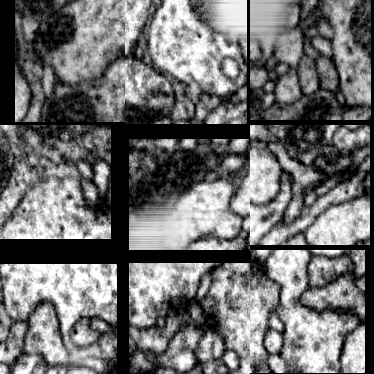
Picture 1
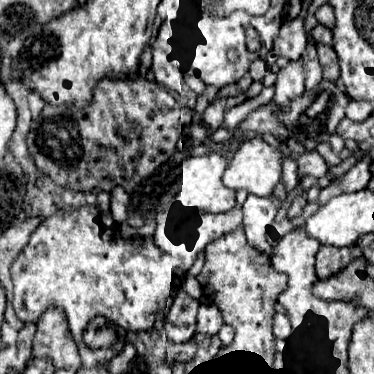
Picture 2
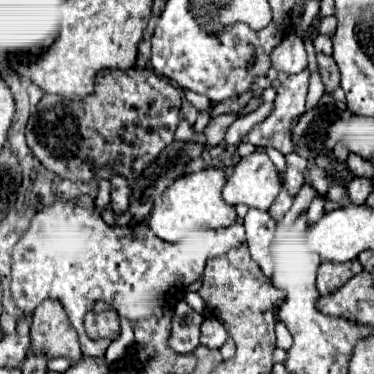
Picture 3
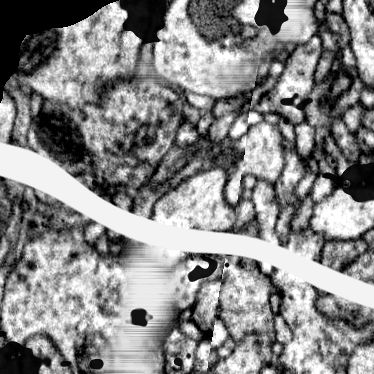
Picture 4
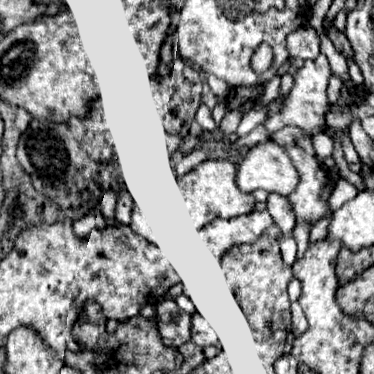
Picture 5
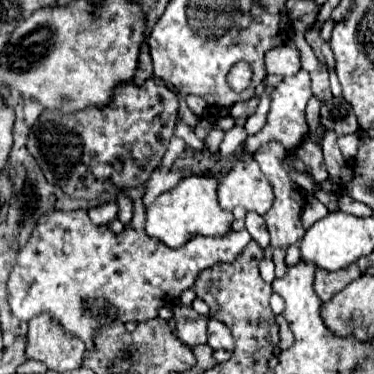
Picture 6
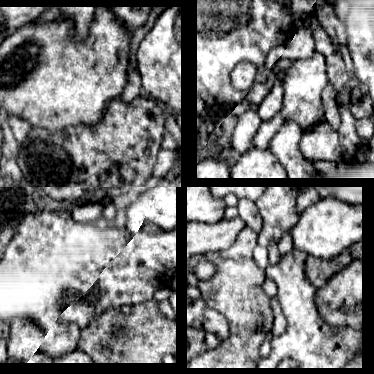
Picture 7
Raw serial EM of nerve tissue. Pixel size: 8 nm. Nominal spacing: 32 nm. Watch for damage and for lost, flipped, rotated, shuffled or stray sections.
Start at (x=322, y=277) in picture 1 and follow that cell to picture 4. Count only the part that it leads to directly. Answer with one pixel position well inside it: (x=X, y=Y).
(x=337, y=256)

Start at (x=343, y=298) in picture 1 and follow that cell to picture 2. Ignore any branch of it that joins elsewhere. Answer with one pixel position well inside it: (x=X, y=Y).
(x=351, y=283)

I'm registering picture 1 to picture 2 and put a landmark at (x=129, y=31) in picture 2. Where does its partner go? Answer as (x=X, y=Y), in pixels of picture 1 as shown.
(x=125, y=16)

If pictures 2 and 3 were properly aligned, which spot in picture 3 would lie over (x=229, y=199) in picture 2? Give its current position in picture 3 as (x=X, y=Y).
(x=230, y=213)

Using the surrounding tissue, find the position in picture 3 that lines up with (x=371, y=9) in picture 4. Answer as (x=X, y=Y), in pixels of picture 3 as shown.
(x=360, y=46)

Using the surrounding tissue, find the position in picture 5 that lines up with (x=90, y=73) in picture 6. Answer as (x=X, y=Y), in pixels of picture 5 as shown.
(x=71, y=89)

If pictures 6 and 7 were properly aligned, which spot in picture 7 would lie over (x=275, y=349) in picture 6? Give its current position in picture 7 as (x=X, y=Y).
(x=268, y=334)

